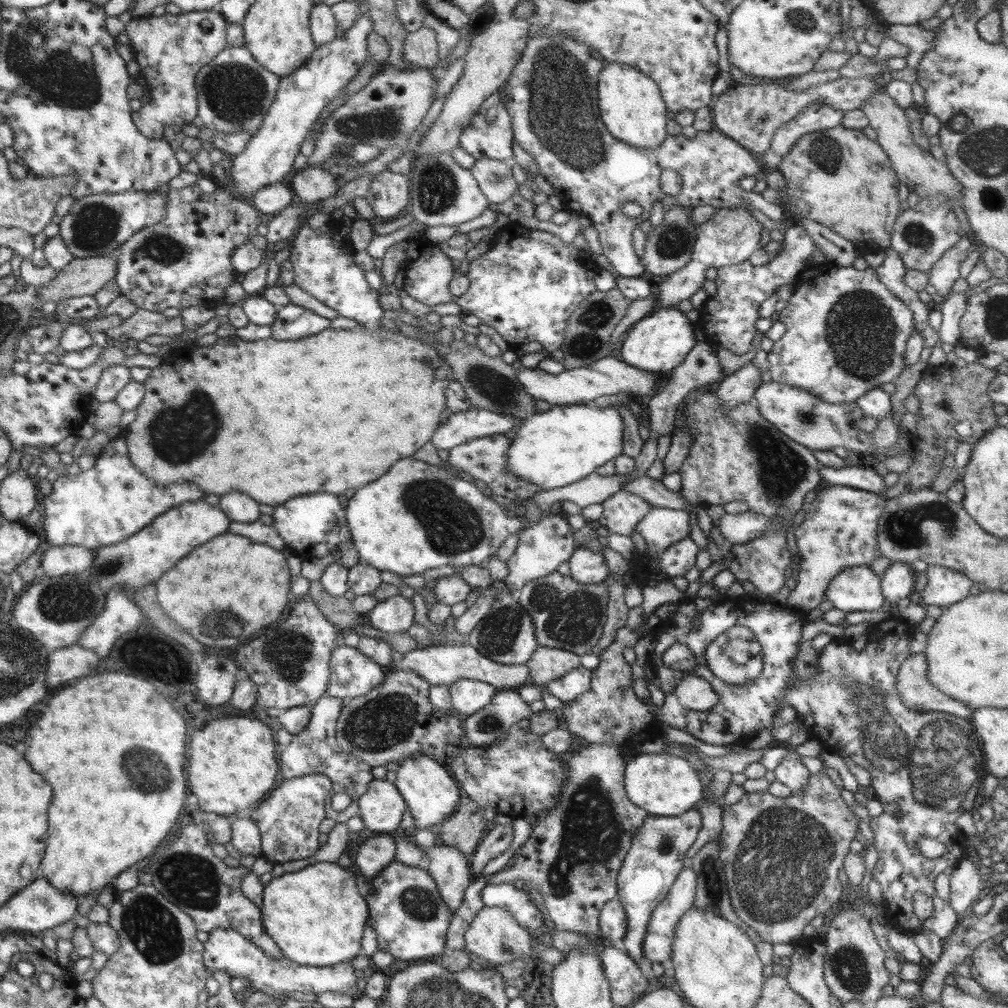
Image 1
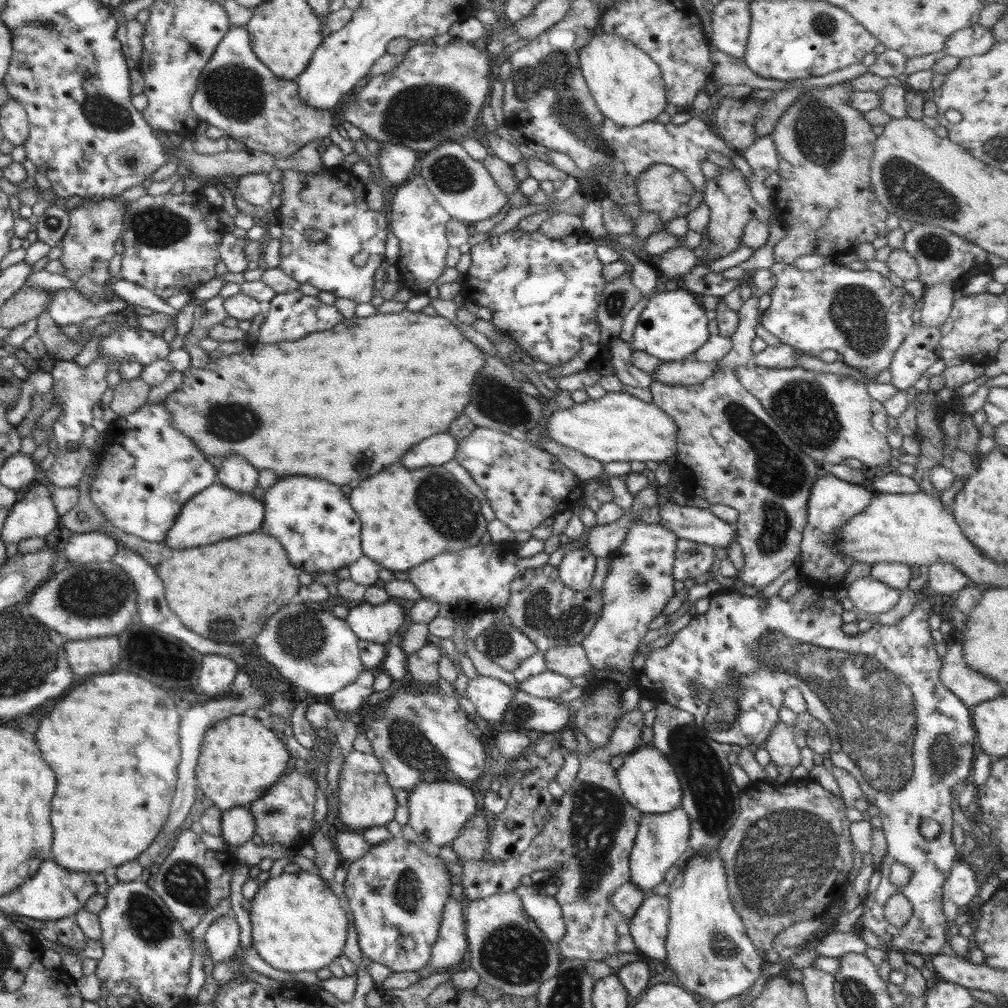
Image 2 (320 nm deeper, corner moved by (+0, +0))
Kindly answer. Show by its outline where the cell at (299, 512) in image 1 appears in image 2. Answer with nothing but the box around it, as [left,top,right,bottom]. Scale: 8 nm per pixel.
[260,476,363,574]

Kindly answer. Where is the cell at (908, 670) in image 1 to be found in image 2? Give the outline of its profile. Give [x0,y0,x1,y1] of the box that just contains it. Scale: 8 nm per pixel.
[940,639,1004,708]

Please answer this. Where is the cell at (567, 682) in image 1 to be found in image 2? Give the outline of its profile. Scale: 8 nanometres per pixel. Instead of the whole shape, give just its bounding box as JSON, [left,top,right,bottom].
[517,669,572,700]

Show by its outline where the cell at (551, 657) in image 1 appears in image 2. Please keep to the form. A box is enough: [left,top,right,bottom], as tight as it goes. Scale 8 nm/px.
[543,645,592,679]

